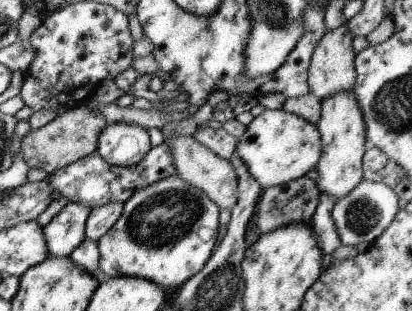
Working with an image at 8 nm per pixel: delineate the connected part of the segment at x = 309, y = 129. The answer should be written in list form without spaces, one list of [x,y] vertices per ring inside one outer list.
[[[265,110],[248,123],[245,133],[234,147],[249,175],[264,190],[305,176],[318,162],[321,153],[317,128],[302,117],[285,110]]]

